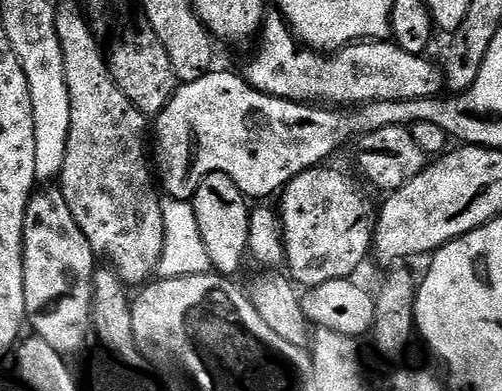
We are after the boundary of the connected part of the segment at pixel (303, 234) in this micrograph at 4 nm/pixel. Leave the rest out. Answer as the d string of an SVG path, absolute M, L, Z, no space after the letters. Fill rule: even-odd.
M324 164L301 172L288 186L283 187L278 199L277 213L279 221L283 223L285 270L291 281L303 288L329 284L342 278L350 279L351 273L369 258L373 250L373 210L371 214L370 204L359 191L360 183L355 183L349 175L339 170L330 170L329 167Z

